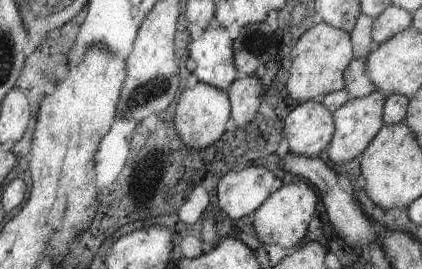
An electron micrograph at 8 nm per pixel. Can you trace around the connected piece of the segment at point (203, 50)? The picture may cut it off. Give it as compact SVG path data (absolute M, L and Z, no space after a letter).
M214 22L188 44L188 54L196 62L196 78L204 84L228 90L238 80L238 66L234 62L234 42L224 26Z

